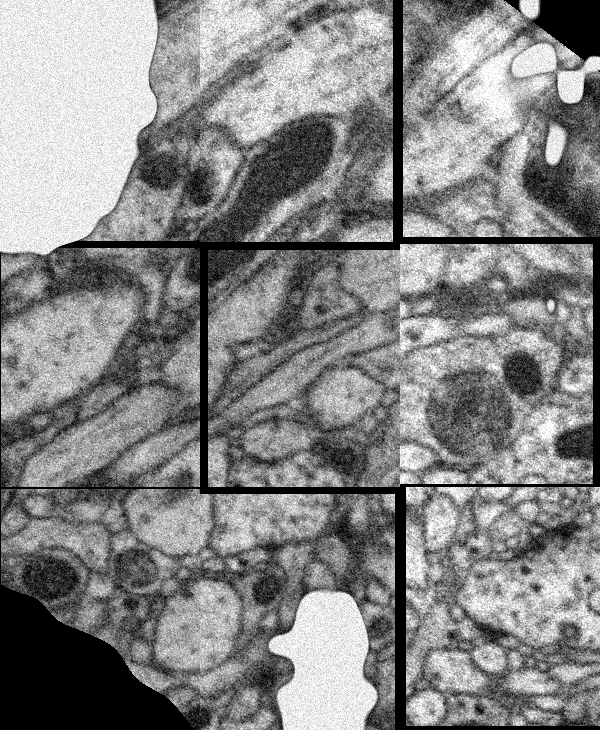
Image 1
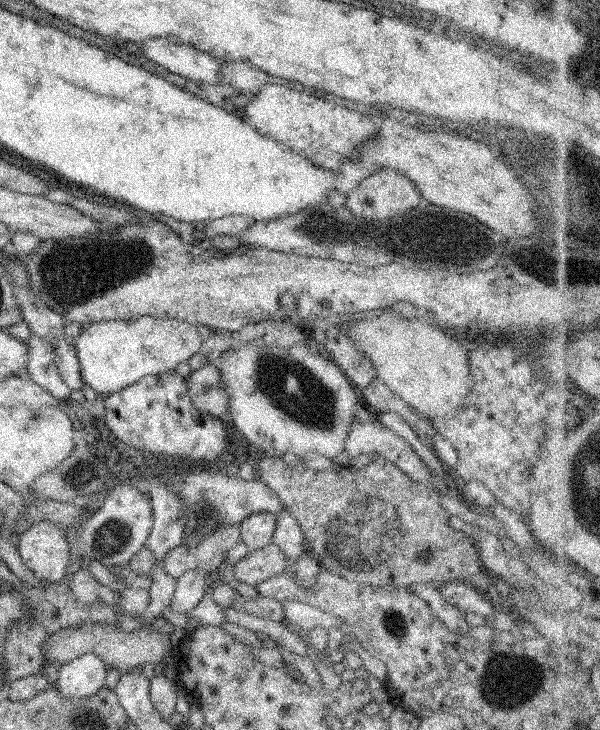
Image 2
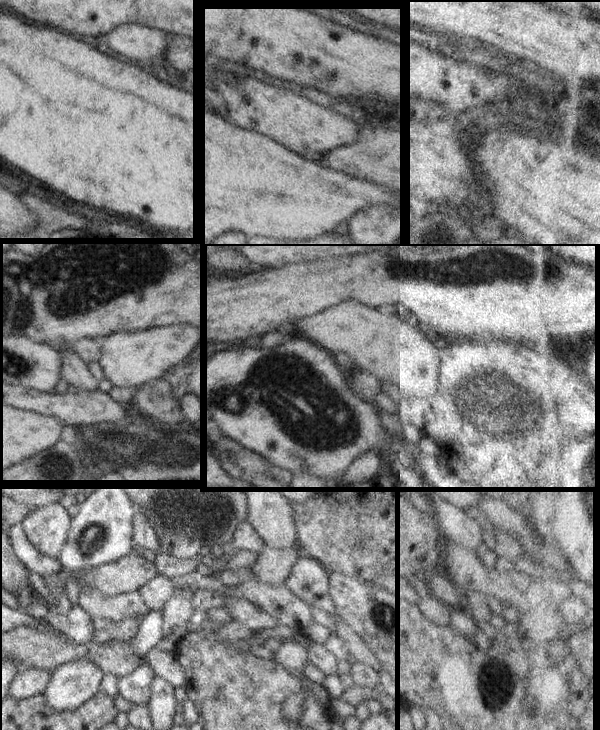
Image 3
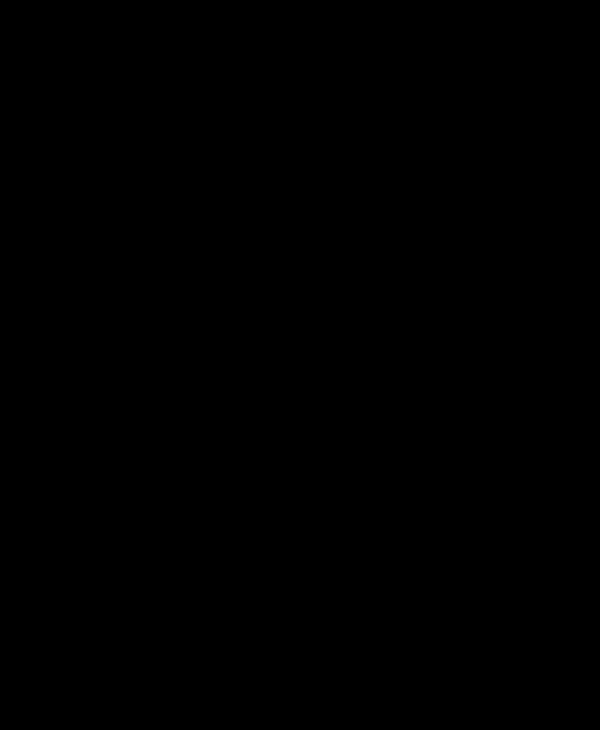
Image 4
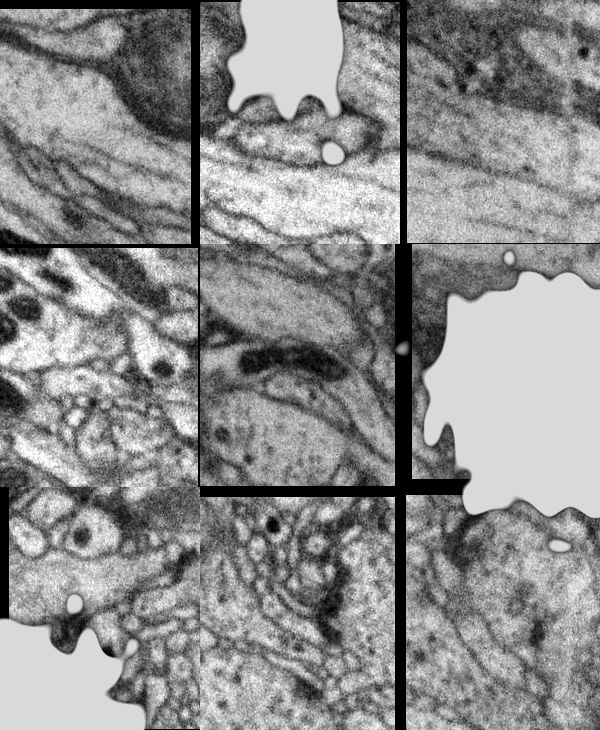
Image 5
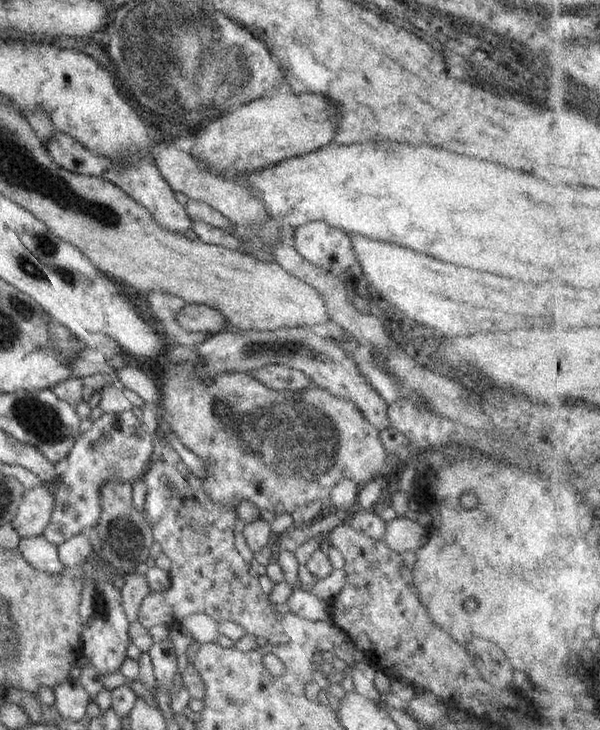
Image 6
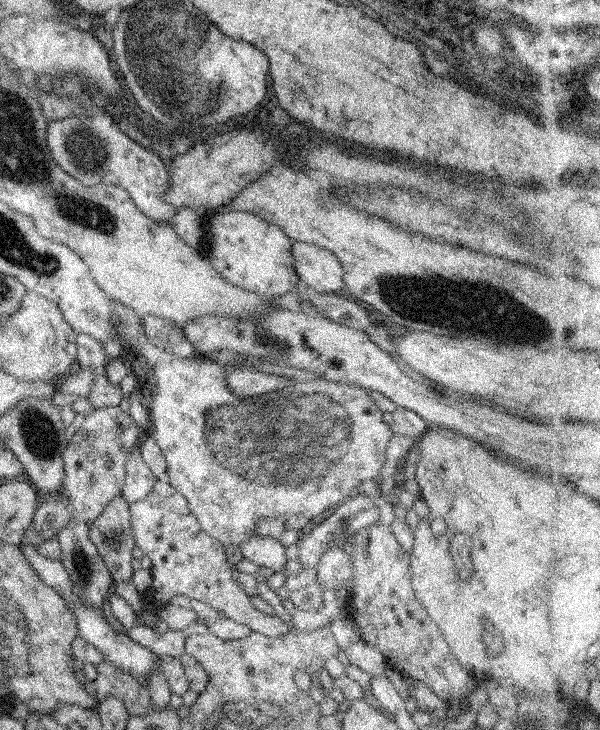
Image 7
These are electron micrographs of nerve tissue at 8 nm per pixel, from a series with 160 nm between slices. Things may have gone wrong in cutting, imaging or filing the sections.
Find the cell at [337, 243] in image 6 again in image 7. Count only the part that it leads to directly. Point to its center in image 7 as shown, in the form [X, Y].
[320, 271]

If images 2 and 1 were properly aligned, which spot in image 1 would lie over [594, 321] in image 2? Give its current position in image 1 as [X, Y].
[444, 96]

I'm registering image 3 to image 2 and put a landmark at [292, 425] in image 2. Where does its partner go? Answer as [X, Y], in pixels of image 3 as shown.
[296, 431]

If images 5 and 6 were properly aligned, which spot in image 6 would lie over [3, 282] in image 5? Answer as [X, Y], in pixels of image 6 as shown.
[10, 286]

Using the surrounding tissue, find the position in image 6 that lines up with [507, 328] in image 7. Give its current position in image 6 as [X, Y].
[503, 320]

